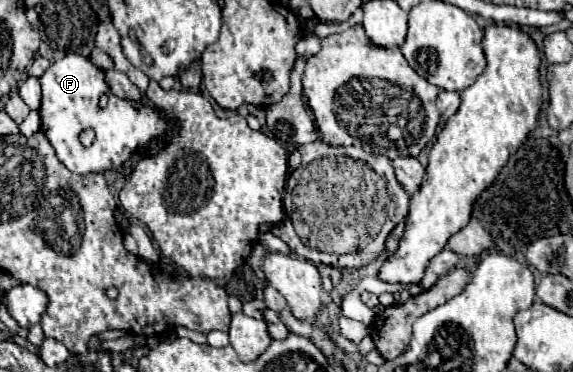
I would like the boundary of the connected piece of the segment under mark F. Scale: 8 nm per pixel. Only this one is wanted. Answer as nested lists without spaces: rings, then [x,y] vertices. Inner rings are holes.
[[[68,53],[66,57],[54,61],[48,71],[40,77],[42,83],[42,105],[40,105],[40,115],[42,115],[42,131],[46,133],[46,137],[50,139],[52,147],[56,149],[58,159],[72,171],[78,175],[86,175],[86,173],[102,173],[108,169],[118,169],[122,167],[122,163],[140,149],[154,149],[160,139],[166,137],[166,133],[170,131],[170,123],[168,119],[154,107],[144,105],[142,109],[134,109],[126,99],[120,99],[116,95],[110,93],[108,83],[104,79],[104,71],[94,67],[94,63],[82,55],[76,53]],[[102,95],[108,95],[108,103],[106,107],[100,107],[98,101]],[[84,129],[92,129],[96,133],[96,139],[92,143],[90,149],[82,147],[82,143],[78,141],[78,135]]]

